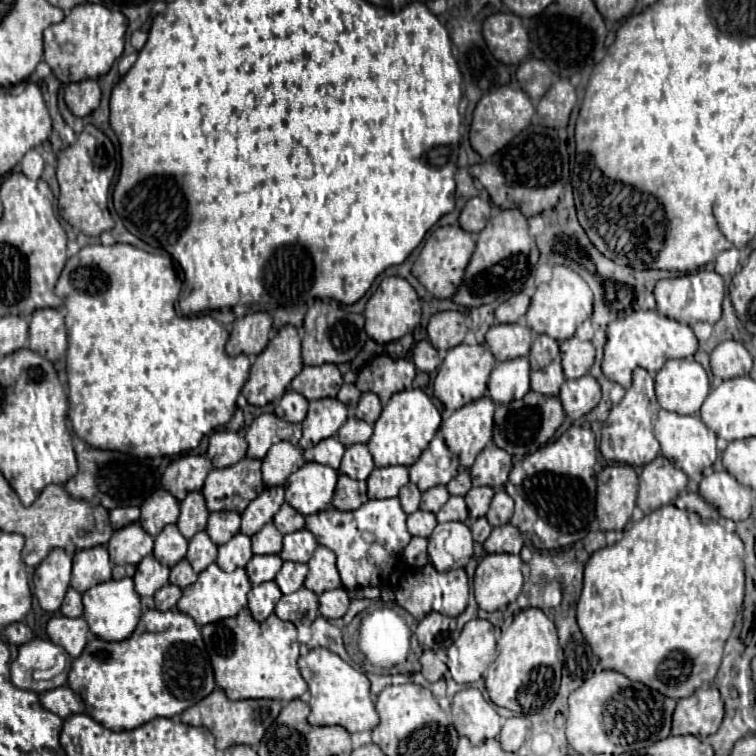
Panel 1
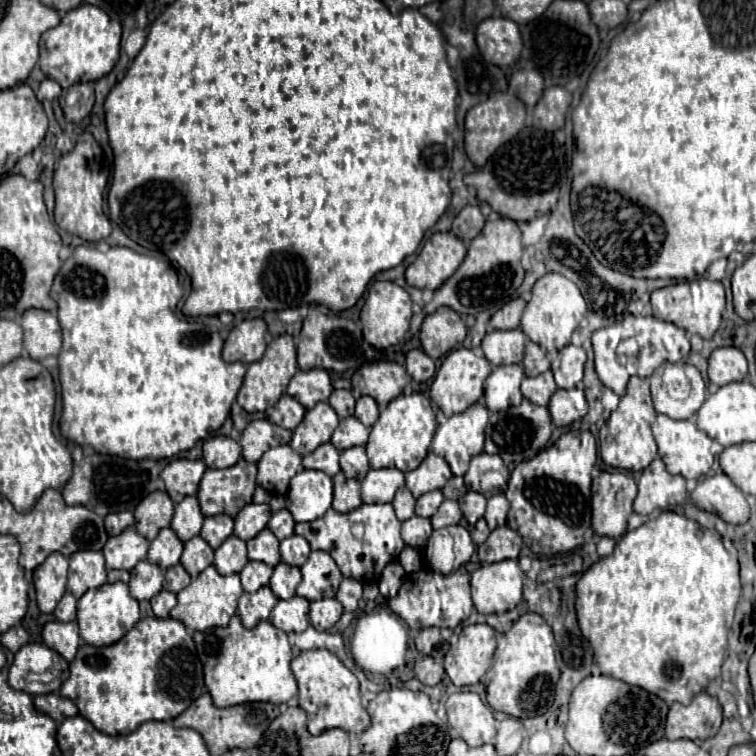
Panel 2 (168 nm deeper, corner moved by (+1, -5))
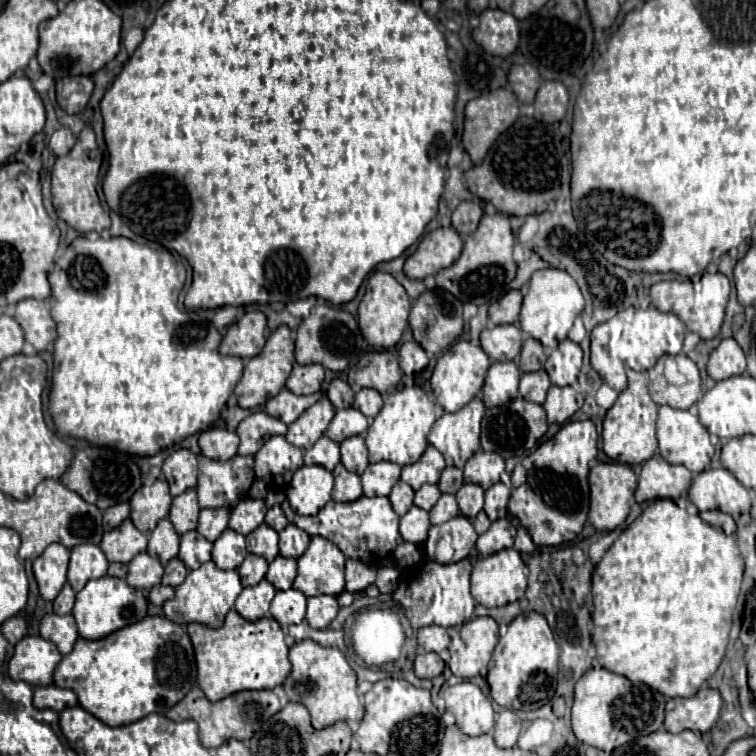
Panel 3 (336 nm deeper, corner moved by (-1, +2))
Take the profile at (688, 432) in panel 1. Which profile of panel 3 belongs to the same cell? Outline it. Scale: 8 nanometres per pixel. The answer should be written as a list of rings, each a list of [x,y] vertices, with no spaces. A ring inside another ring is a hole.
[[[671,406],[659,408],[657,440],[659,440],[659,452],[669,464],[683,464],[691,472],[703,472],[709,466],[713,452],[715,452],[715,448],[709,440],[709,432],[699,422],[699,418],[689,414],[687,410],[677,410],[677,408],[671,408]]]

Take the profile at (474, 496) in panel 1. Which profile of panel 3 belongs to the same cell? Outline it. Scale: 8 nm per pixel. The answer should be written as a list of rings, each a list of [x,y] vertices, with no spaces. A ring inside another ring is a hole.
[[[463,484],[463,488],[459,488],[459,492],[455,496],[457,496],[459,510],[463,516],[475,518],[479,514],[479,510],[483,510],[485,490],[479,488],[477,484]]]

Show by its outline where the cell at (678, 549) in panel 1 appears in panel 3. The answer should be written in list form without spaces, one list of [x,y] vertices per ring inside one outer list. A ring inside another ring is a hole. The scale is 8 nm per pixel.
[[[655,500],[653,504],[649,504],[643,514],[629,524],[621,536],[613,542],[613,546],[605,552],[605,556],[601,558],[601,562],[595,566],[593,570],[593,578],[591,578],[591,596],[593,596],[593,644],[597,650],[597,660],[603,668],[607,668],[609,672],[627,676],[631,682],[643,682],[655,690],[659,690],[663,696],[673,698],[673,696],[695,696],[695,692],[699,690],[699,686],[709,680],[727,650],[729,644],[729,630],[731,630],[731,614],[735,610],[737,604],[737,596],[739,596],[739,588],[741,588],[741,578],[743,578],[743,558],[741,552],[737,548],[737,542],[733,538],[729,538],[723,530],[709,526],[707,522],[703,522],[697,514],[689,514],[687,510],[679,508],[673,500]]]

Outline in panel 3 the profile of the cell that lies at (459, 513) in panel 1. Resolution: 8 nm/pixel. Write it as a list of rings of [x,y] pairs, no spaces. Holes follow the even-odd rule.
[[[443,494],[439,498],[439,502],[431,508],[429,516],[431,516],[431,524],[443,524],[443,522],[459,516],[459,506],[457,506],[455,496],[453,494]]]

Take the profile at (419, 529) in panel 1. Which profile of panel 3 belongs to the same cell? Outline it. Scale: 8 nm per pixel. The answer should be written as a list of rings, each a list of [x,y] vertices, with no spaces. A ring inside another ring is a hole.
[[[413,506],[407,514],[401,516],[401,536],[407,542],[423,544],[427,540],[429,526],[431,526],[429,514],[417,506]]]

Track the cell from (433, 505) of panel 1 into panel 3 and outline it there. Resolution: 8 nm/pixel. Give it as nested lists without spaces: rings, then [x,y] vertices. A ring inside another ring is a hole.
[[[425,484],[423,488],[419,488],[415,492],[415,502],[413,504],[419,506],[419,508],[423,508],[423,510],[431,510],[437,504],[439,498],[441,498],[439,486],[437,484]]]

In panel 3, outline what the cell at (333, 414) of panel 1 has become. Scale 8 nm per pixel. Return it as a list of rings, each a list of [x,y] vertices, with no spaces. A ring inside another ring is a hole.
[[[321,398],[311,408],[307,408],[307,412],[303,412],[303,416],[295,420],[295,424],[289,426],[289,432],[285,436],[287,442],[291,442],[297,448],[309,450],[325,434],[333,416],[335,408],[327,398]]]

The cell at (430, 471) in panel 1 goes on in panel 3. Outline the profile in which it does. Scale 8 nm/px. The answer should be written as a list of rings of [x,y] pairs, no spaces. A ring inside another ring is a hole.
[[[429,446],[415,464],[403,466],[401,480],[407,482],[413,490],[419,490],[423,484],[437,484],[443,468],[445,468],[443,454],[437,448]]]

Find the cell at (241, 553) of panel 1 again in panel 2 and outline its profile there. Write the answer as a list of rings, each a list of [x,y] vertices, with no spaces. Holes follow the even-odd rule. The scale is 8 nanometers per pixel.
[[[231,535],[217,551],[215,551],[215,569],[221,575],[233,575],[239,573],[245,563],[249,561],[247,557],[247,547],[243,539],[237,539],[235,535]]]

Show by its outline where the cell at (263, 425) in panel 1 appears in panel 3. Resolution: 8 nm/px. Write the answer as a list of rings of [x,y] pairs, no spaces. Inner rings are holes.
[[[253,412],[245,420],[241,420],[237,434],[241,438],[239,454],[253,456],[271,436],[285,435],[288,426],[281,420],[267,416],[267,412]]]

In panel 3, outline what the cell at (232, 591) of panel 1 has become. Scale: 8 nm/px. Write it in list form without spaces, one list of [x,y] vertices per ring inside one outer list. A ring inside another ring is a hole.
[[[205,562],[197,570],[191,570],[187,574],[187,580],[179,588],[175,588],[175,598],[163,604],[163,612],[169,620],[179,620],[179,624],[199,622],[211,628],[219,628],[241,590],[243,586],[237,570],[221,570],[215,566],[215,562]]]

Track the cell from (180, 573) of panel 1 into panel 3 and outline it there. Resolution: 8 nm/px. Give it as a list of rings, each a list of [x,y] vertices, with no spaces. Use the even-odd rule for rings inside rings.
[[[171,558],[169,564],[165,566],[165,576],[163,576],[163,584],[169,586],[179,586],[183,580],[187,578],[187,568],[179,558]]]

